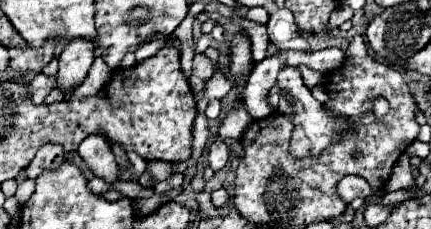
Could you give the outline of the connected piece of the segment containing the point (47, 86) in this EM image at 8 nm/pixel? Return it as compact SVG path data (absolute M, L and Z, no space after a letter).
M37 72L35 78L29 82L33 104L41 104L45 96L55 88L55 84L57 84L57 76L47 76L43 72Z

